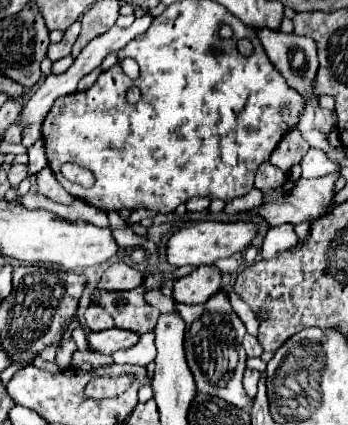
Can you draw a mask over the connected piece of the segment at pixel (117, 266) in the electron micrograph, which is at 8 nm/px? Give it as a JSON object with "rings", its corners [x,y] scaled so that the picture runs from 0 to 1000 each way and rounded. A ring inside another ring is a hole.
{"rings":[[[339,614],[293,642],[293,656],[287,656],[282,675],[345,685],[345,680],[385,680],[385,675],[408,671],[408,661],[414,661],[414,647],[408,647],[402,633],[356,619],[356,614]]]}

